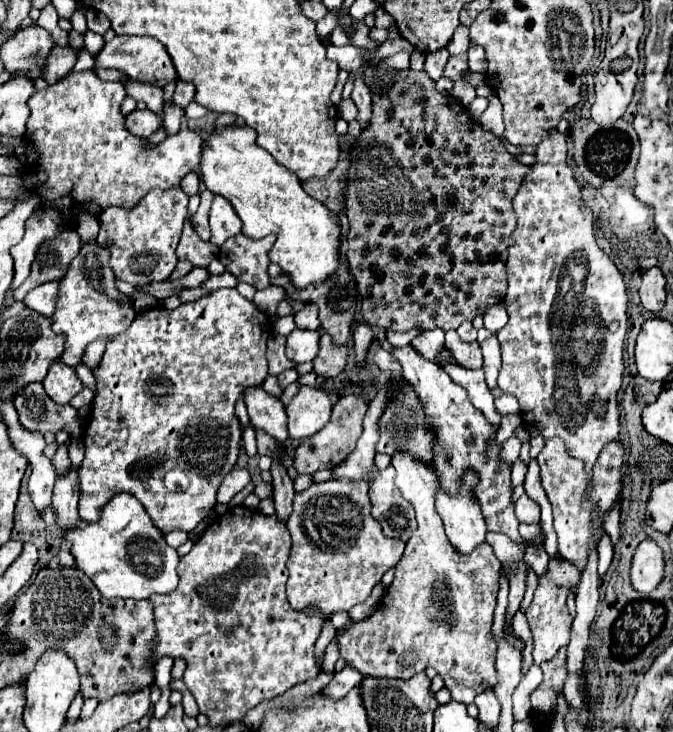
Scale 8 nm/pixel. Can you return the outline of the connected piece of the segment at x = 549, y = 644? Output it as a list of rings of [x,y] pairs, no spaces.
[[[550,560],[550,570],[548,574],[540,576],[540,584],[534,592],[534,600],[526,612],[532,636],[534,636],[534,664],[540,666],[542,662],[548,662],[556,656],[556,652],[570,642],[570,626],[572,626],[572,616],[568,614],[566,608],[566,598],[570,592],[572,584],[580,582],[580,570],[572,566],[566,560]]]

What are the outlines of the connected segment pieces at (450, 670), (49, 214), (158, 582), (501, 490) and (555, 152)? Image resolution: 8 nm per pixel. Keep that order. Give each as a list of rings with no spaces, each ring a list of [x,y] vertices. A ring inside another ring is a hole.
[[[396,452],[392,456],[392,466],[398,472],[396,486],[416,510],[418,528],[406,542],[406,552],[394,568],[394,582],[384,600],[378,604],[376,612],[366,620],[354,624],[338,638],[340,656],[360,674],[374,678],[408,680],[416,672],[422,672],[426,666],[432,666],[444,678],[444,684],[452,692],[452,698],[462,704],[470,704],[480,692],[496,686],[496,642],[492,636],[492,618],[498,594],[498,572],[502,564],[494,556],[492,546],[486,542],[468,556],[458,554],[450,546],[440,522],[440,514],[436,514],[436,476],[432,470],[428,470],[428,466],[424,466],[424,462],[412,458],[412,454]],[[440,592],[446,592],[444,600],[438,598]]]
[[[76,72],[46,90],[38,90],[28,102],[30,118],[26,138],[34,142],[40,152],[40,160],[32,168],[36,174],[34,192],[40,192],[42,206],[28,218],[24,238],[10,248],[14,258],[12,288],[18,288],[28,278],[30,264],[40,244],[48,238],[56,238],[62,228],[74,226],[76,218],[70,218],[72,204],[74,212],[90,212],[94,216],[110,204],[132,208],[148,190],[176,188],[188,172],[198,168],[202,142],[198,134],[188,130],[186,116],[176,136],[166,138],[156,148],[148,148],[144,140],[134,138],[124,128],[124,116],[120,114],[124,96],[126,92],[120,82],[104,82],[94,72]],[[62,198],[72,202],[60,202]]]
[[[132,494],[114,496],[102,510],[100,522],[82,522],[66,534],[76,566],[96,584],[106,598],[144,600],[152,594],[168,594],[178,586],[178,554],[156,530],[144,506]]]
[[[412,346],[394,348],[392,356],[400,360],[406,382],[412,386],[420,402],[420,408],[430,418],[430,424],[436,430],[436,446],[434,446],[436,458],[432,458],[432,462],[436,462],[436,470],[440,474],[444,490],[452,494],[452,490],[456,490],[456,482],[460,482],[460,474],[464,474],[464,466],[472,466],[472,470],[480,474],[480,486],[476,486],[476,500],[480,502],[480,510],[488,530],[502,532],[512,540],[522,542],[522,536],[518,534],[518,518],[514,516],[514,506],[512,506],[512,492],[514,492],[510,480],[512,464],[500,458],[502,446],[496,442],[496,428],[484,418],[480,410],[472,406],[472,402],[468,400],[468,392],[460,384],[450,380],[450,376],[440,366],[424,360]]]
[[[550,130],[550,138],[542,140],[536,150],[536,164],[532,166],[532,172],[528,172],[520,192],[514,198],[514,210],[518,216],[518,226],[512,234],[514,244],[508,248],[510,258],[508,258],[508,294],[504,296],[504,306],[508,312],[508,324],[498,332],[500,348],[502,348],[502,368],[498,374],[498,388],[504,394],[512,394],[520,402],[520,414],[524,418],[526,428],[530,430],[530,436],[542,436],[542,438],[562,438],[574,458],[580,458],[586,462],[586,468],[592,470],[596,464],[596,458],[600,450],[604,448],[606,442],[618,438],[620,430],[620,410],[618,410],[618,400],[616,394],[622,386],[624,378],[624,340],[626,340],[626,324],[628,324],[628,292],[622,280],[620,270],[616,264],[598,248],[596,238],[594,238],[594,218],[592,210],[584,204],[580,188],[574,180],[572,168],[568,166],[568,146],[566,146],[566,136],[560,134],[558,130]]]

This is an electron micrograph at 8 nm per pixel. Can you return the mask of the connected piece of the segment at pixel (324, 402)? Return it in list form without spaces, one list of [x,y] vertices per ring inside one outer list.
[[[302,386],[300,392],[286,406],[288,414],[288,432],[290,438],[306,440],[328,422],[332,410],[330,394],[322,388]]]

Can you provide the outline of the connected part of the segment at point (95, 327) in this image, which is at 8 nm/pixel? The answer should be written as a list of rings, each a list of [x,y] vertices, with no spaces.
[[[96,242],[82,244],[80,254],[72,260],[72,266],[68,266],[64,278],[60,280],[58,302],[52,314],[52,330],[66,338],[66,350],[60,360],[76,368],[82,362],[88,344],[98,338],[110,342],[132,324],[132,318],[136,318],[136,312],[130,304],[130,298],[116,288],[108,250]]]

